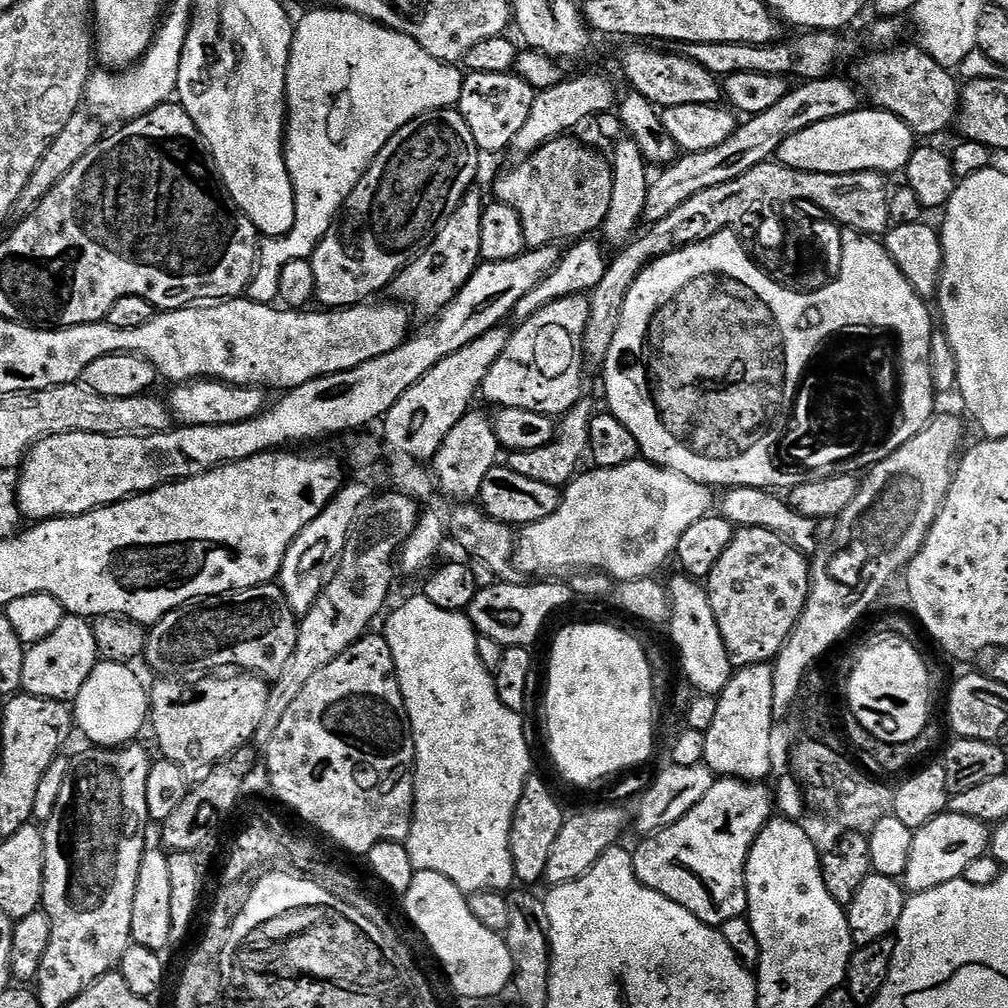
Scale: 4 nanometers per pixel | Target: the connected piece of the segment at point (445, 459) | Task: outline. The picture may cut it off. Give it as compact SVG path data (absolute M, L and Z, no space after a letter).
M469 410L464 417L446 434L444 445L436 451L434 457L434 476L438 481L439 491L453 496L456 502L472 502L479 497L482 478L490 474L492 468L497 467L496 460L502 455L502 449L495 434L491 419L477 410Z

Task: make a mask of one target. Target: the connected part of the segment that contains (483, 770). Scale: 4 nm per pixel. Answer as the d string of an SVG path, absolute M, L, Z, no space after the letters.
M416 594L405 602L401 608L387 613L388 621L382 628L382 635L390 646L390 654L394 654L396 680L400 683L404 705L408 711L408 721L412 727L412 737L416 747L416 785L414 786L414 802L412 803L412 825L407 838L408 851L412 853L412 864L418 872L442 874L442 878L450 878L458 890L466 894L473 892L504 892L514 884L512 874L512 855L510 854L510 826L514 818L514 810L518 806L518 798L522 798L522 790L529 776L533 775L532 752L528 749L528 736L524 733L524 719L521 713L502 706L502 698L498 698L498 690L493 673L482 666L482 658L478 658L477 630L471 620L463 612L441 610L434 606L422 594Z

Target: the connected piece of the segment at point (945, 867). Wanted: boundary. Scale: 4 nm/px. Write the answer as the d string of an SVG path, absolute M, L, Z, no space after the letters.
M944 812L935 816L926 826L915 829L910 846L910 862L906 862L906 870L902 883L909 893L934 890L934 886L945 884L951 880L959 880L964 875L966 866L974 862L974 858L982 858L988 851L989 825L978 818L966 818L966 814Z

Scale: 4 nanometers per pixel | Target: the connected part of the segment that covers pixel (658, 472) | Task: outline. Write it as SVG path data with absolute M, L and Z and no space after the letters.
M643 458L630 462L626 466L618 466L617 468L593 467L591 471L581 471L573 479L572 483L563 489L558 510L554 510L554 514L550 514L550 518L542 518L542 522L526 524L519 529L518 535L515 537L515 565L522 573L528 576L530 574L532 576L529 577L532 578L548 578L553 574L560 574L556 572L568 572L567 574L572 574L577 570L587 570L589 572L603 572L616 582L637 580L638 578L646 578L647 576L655 577L657 575L656 571L668 559L670 561L673 559L676 547L678 546L678 538L682 538L682 534L686 534L689 526L694 526L694 522L698 522L702 517L709 515L714 508L714 496L712 500L713 489L709 485L702 482L694 482L694 478L686 478L686 474L678 474L669 468L659 468L658 465L652 464Z

